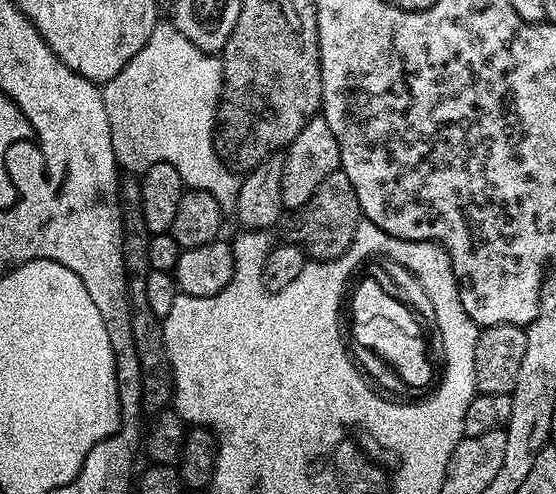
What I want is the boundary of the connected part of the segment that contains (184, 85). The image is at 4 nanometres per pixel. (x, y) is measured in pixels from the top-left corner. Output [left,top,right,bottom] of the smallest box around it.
[103,22,238,206]

